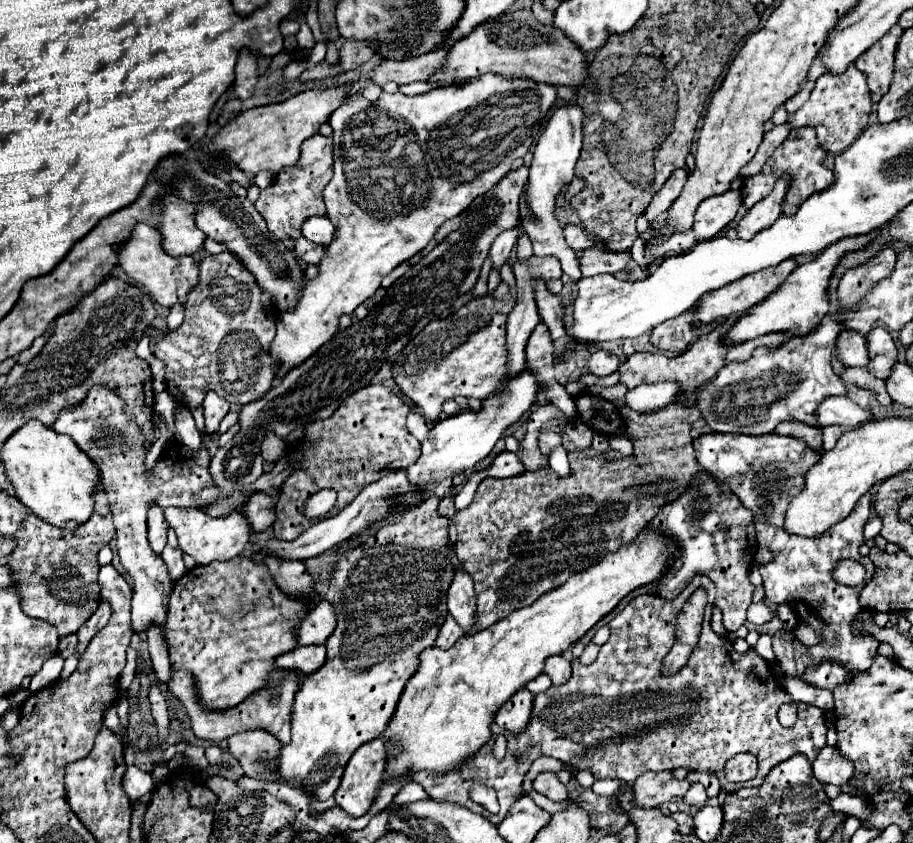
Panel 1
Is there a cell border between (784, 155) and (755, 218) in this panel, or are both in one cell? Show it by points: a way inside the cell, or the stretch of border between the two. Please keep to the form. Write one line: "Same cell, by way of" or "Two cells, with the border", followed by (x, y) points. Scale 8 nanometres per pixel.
Two cells, with the border (748, 209), (751, 209), (757, 202), (767, 198), (773, 192), (776, 181), (785, 172), (788, 172), (790, 173), (790, 184), (783, 200), (782, 213)

